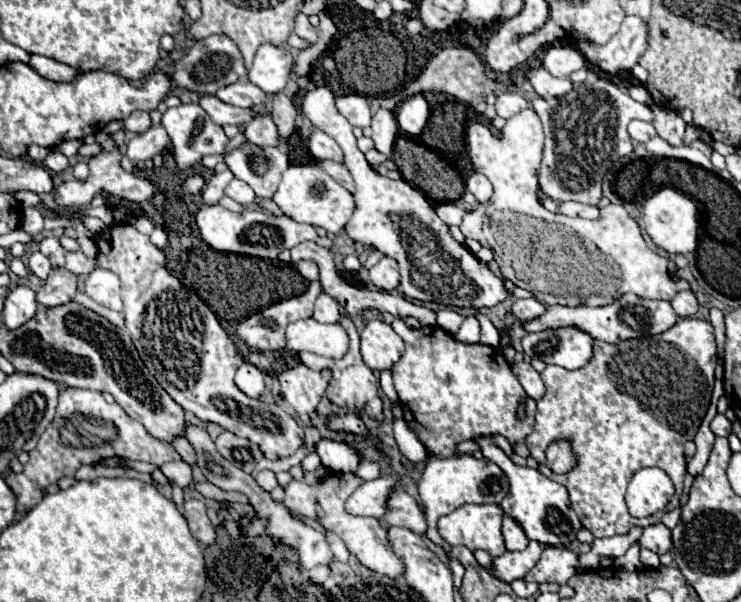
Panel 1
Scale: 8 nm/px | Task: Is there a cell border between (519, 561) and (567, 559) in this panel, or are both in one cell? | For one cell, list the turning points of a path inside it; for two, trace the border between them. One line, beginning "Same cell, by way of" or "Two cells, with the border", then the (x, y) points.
Two cells, with the border (523, 579), (523, 577), (538, 563), (538, 560), (540, 560), (543, 552), (543, 547)

